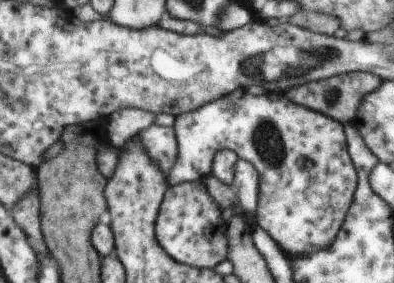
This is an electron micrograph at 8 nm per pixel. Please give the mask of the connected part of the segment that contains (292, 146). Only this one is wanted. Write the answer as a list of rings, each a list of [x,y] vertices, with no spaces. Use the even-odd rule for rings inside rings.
[[[242,88],[176,116],[173,128],[178,141],[178,155],[168,173],[168,184],[200,181],[201,177],[210,174],[211,163],[218,151],[231,150],[239,160],[249,162],[256,169],[259,189],[255,224],[271,236],[286,256],[307,257],[331,246],[341,230],[358,182],[356,167],[347,151],[346,129],[339,121],[298,106],[283,94],[264,93],[254,97]]]

